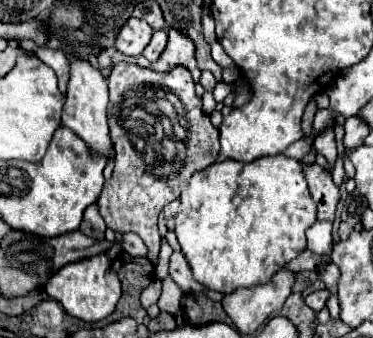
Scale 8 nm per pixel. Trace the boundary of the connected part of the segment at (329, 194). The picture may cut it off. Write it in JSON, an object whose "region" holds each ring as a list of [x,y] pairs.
{"region":[[[304,164],[302,172],[306,176],[312,198],[318,204],[318,220],[334,220],[336,204],[340,200],[340,192],[332,182],[332,176],[318,164]]]}

